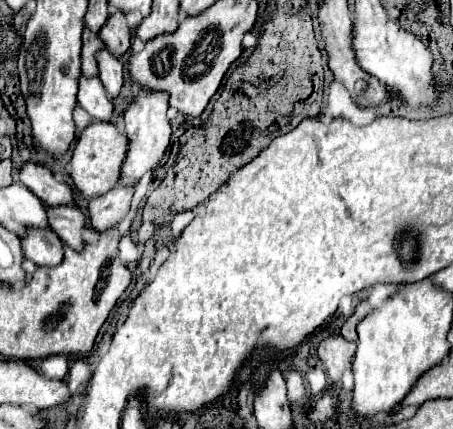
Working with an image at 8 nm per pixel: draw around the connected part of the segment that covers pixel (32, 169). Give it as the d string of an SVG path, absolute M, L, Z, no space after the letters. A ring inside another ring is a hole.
M24 162L22 168L16 172L16 178L32 190L46 206L58 206L58 204L72 204L72 192L64 182L56 182L52 178L52 172L46 166Z

